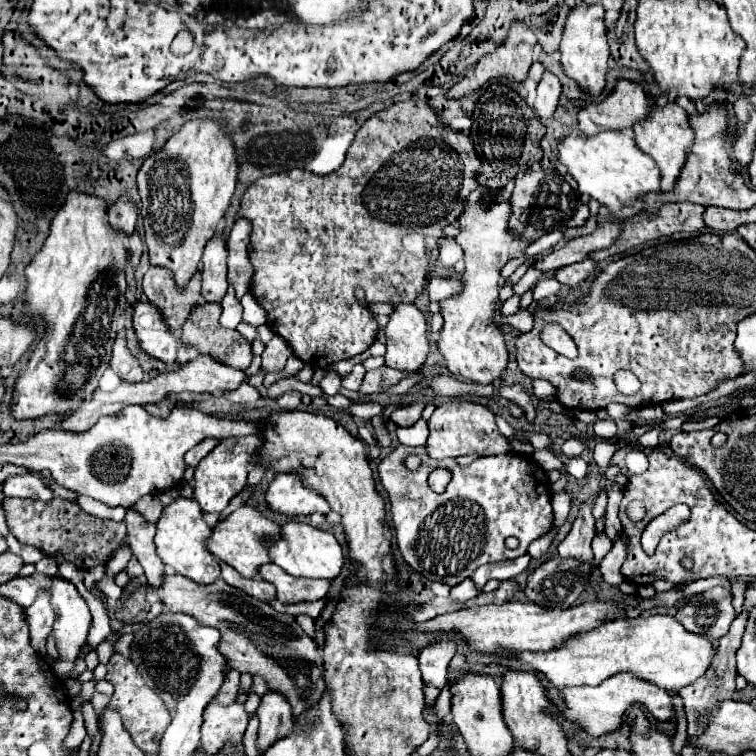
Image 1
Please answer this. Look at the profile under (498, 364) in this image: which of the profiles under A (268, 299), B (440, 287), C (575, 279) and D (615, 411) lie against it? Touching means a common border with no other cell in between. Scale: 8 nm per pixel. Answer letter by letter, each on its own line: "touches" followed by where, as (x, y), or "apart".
A: touches (462, 213)
B: touches (457, 293)
C: apart
D: apart

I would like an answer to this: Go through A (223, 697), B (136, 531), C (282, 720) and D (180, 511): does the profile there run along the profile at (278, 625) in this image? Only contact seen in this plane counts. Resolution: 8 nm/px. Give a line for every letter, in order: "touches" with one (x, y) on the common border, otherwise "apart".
A: touches (234, 669)
B: touches (160, 586)
C: touches (286, 701)
D: touches (199, 583)

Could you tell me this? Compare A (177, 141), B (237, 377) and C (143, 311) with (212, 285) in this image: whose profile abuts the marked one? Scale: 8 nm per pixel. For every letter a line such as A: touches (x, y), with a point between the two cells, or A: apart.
A: touches (202, 253)
B: apart
C: apart

